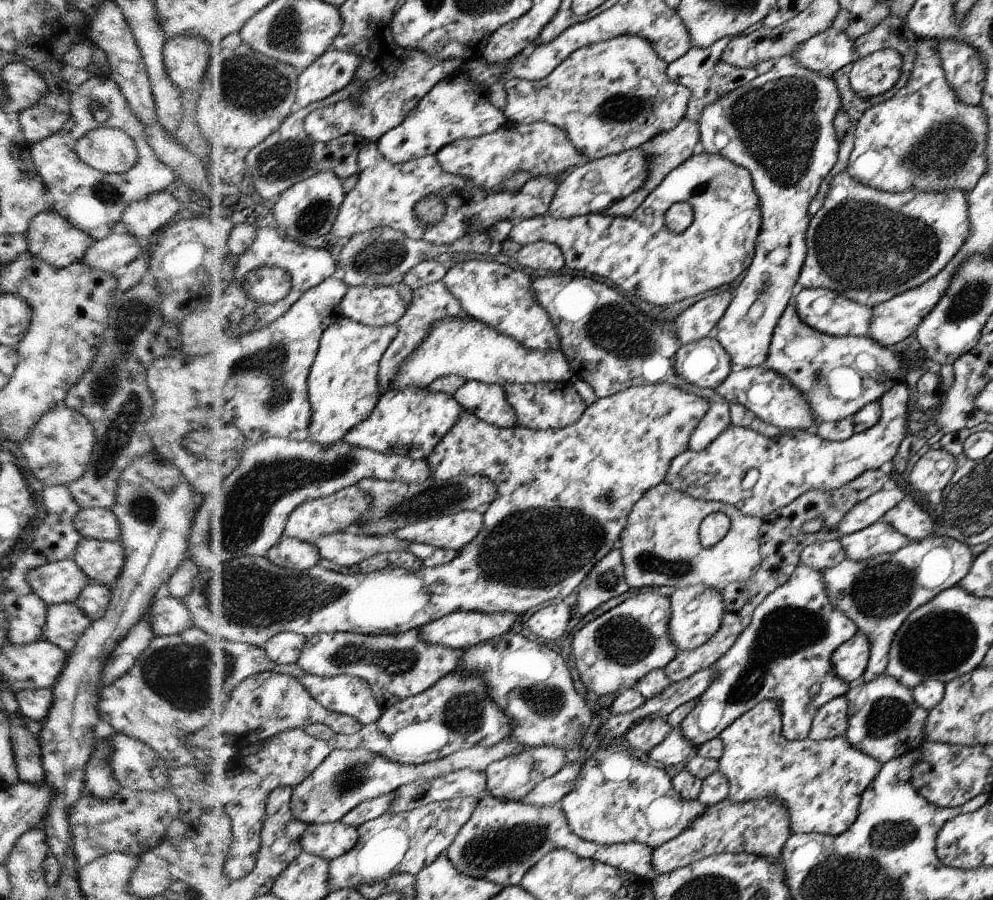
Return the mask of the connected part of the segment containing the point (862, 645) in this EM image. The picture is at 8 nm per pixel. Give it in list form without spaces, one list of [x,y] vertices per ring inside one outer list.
[[[857,633],[835,652],[835,670],[840,678],[854,685],[867,672],[871,662],[871,636]]]

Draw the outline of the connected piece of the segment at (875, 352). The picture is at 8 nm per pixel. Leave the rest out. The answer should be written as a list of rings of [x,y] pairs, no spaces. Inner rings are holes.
[[[794,299],[780,318],[764,365],[770,370],[776,370],[778,374],[784,374],[784,378],[790,378],[804,392],[815,410],[817,426],[822,422],[839,422],[844,418],[854,417],[864,406],[879,401],[890,388],[905,383],[909,373],[904,353],[883,346],[874,338],[851,335],[836,337],[808,326],[799,315]]]

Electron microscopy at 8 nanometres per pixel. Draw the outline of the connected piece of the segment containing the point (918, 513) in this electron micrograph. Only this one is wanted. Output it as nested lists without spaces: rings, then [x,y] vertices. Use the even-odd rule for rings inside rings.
[[[908,498],[898,502],[892,510],[888,510],[881,520],[890,523],[895,530],[898,530],[910,541],[924,540],[934,530],[932,516]]]

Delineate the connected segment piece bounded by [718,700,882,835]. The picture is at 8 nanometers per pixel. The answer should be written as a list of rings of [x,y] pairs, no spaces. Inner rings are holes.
[[[777,700],[760,702],[739,721],[725,729],[719,738],[723,740],[724,754],[719,759],[718,771],[726,775],[731,782],[730,800],[740,804],[754,802],[764,797],[780,800],[790,812],[791,834],[846,833],[855,824],[856,818],[859,818],[863,794],[882,772],[882,764],[852,746],[846,736],[820,741],[810,738],[802,741],[787,739],[782,734],[782,707]]]

